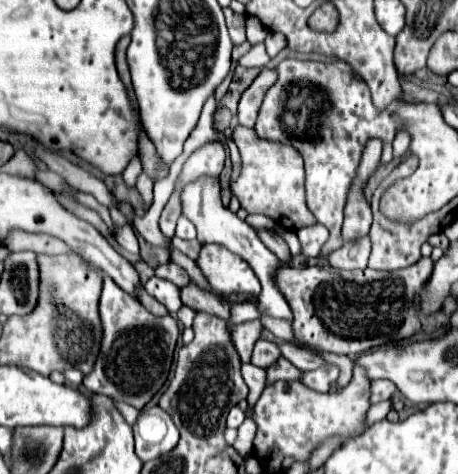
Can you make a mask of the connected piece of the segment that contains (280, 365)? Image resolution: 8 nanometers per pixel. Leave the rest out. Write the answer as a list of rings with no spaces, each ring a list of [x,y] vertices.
[[[280,358],[268,368],[268,384],[276,380],[298,380],[298,376],[302,376],[302,370],[294,368],[286,358]]]

